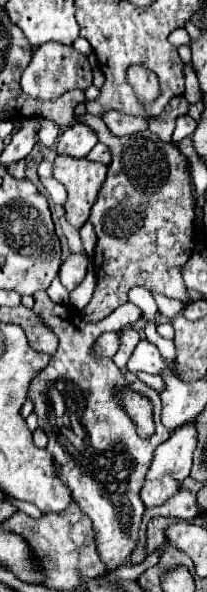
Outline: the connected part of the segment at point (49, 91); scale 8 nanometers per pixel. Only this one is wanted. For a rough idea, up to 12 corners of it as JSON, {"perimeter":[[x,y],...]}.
{"perimeter":[[46,42],[20,84],[52,100],[92,84],[88,58],[74,46]]}

